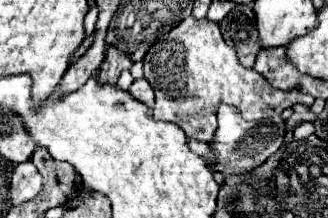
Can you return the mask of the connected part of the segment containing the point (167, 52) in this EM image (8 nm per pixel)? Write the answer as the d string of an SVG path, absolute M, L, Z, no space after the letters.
M184 19L178 27L166 33L144 57L144 77L156 93L154 119L176 123L188 137L198 141L210 141L216 131L216 109L220 103L238 107L246 121L260 121L280 115L284 109L296 103L312 105L312 97L296 89L274 89L256 71L238 63L236 51L222 39L220 27L208 19Z

